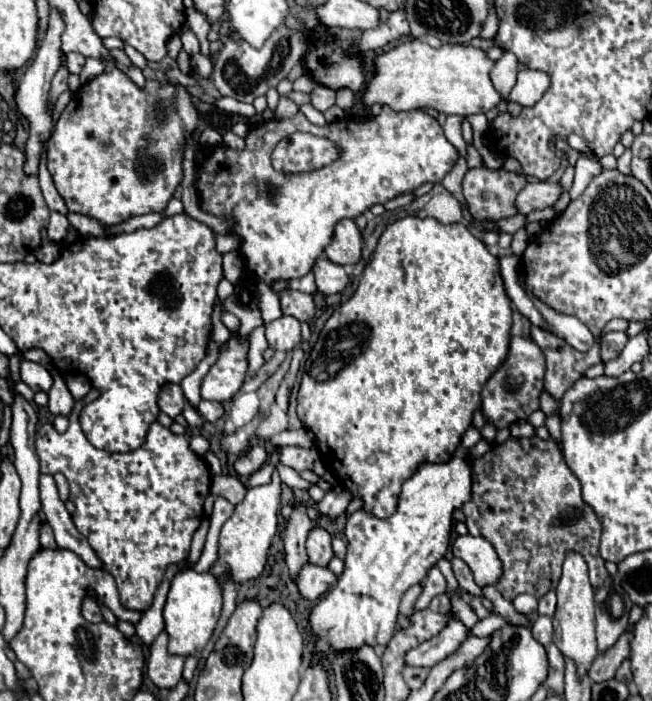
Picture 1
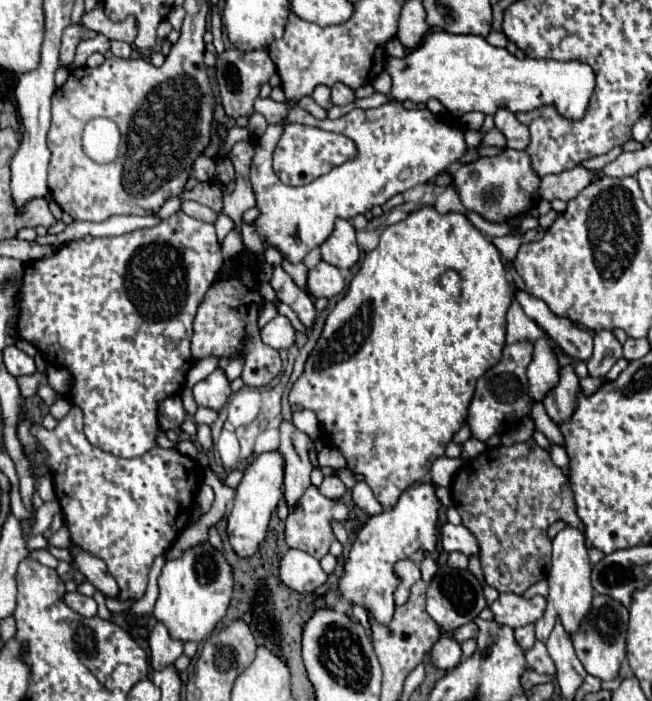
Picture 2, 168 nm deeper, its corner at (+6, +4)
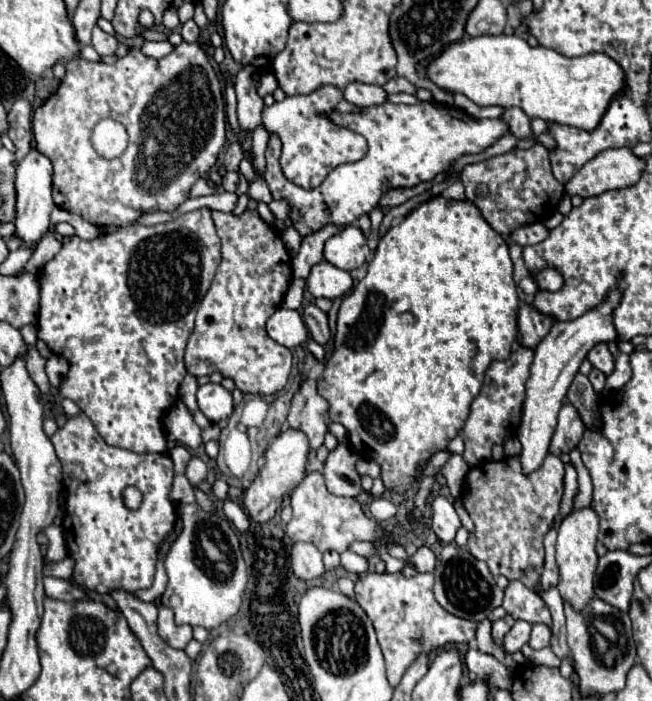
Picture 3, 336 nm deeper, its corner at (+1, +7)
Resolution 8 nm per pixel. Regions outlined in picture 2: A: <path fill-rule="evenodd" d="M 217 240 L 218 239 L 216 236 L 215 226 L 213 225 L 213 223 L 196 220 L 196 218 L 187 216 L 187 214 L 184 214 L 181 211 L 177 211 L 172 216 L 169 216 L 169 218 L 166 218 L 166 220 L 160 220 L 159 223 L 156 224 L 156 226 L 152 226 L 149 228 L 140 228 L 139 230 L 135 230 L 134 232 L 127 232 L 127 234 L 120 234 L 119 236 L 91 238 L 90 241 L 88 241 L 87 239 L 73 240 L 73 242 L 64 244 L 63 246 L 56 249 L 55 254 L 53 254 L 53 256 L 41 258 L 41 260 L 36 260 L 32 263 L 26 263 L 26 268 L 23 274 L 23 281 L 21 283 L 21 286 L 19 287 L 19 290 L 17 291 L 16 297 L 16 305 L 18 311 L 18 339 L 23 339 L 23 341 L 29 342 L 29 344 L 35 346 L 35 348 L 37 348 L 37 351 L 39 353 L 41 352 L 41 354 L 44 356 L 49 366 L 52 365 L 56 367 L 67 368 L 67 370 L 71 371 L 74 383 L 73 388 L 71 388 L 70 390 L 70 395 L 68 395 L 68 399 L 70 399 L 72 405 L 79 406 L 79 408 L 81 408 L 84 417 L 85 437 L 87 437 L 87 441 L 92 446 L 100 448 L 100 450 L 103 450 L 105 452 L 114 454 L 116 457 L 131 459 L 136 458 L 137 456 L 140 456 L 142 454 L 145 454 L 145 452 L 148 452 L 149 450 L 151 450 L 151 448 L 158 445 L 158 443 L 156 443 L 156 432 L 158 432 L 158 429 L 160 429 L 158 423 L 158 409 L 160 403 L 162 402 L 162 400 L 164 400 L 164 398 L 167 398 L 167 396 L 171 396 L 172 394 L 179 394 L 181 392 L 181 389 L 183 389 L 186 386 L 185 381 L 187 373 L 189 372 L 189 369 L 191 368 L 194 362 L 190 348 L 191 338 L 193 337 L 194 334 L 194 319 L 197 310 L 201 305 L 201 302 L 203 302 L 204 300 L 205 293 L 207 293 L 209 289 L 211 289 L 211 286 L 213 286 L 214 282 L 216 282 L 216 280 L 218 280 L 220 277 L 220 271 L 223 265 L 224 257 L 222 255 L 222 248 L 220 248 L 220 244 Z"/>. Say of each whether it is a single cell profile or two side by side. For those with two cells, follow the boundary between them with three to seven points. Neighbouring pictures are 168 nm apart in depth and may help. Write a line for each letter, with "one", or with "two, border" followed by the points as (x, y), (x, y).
A: one

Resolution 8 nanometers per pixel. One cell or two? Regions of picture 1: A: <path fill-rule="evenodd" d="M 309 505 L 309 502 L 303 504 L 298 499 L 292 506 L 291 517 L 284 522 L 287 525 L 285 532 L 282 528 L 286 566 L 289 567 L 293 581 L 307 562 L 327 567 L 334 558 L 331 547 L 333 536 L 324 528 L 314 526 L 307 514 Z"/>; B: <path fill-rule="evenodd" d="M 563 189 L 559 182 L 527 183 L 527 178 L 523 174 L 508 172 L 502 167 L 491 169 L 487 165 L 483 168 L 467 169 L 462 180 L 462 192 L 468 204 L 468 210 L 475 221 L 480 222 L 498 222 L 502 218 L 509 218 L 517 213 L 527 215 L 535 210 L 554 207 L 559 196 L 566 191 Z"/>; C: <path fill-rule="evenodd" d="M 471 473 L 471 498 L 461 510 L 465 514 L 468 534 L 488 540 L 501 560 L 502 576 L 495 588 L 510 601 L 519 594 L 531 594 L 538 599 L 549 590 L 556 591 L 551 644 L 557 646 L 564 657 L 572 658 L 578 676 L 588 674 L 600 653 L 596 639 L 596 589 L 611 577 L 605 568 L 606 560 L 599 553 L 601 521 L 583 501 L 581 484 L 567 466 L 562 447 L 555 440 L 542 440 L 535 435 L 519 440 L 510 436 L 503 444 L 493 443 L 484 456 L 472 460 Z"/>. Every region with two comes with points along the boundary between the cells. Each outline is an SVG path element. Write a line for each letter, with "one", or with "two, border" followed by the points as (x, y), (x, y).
A: two, border (315, 526), (308, 532), (304, 543), (309, 561)
B: two, border (527, 183), (518, 192), (514, 201), (518, 212)
C: two, border (595, 589), (589, 583), (587, 565), (582, 555), (570, 550), (562, 561), (556, 590)

